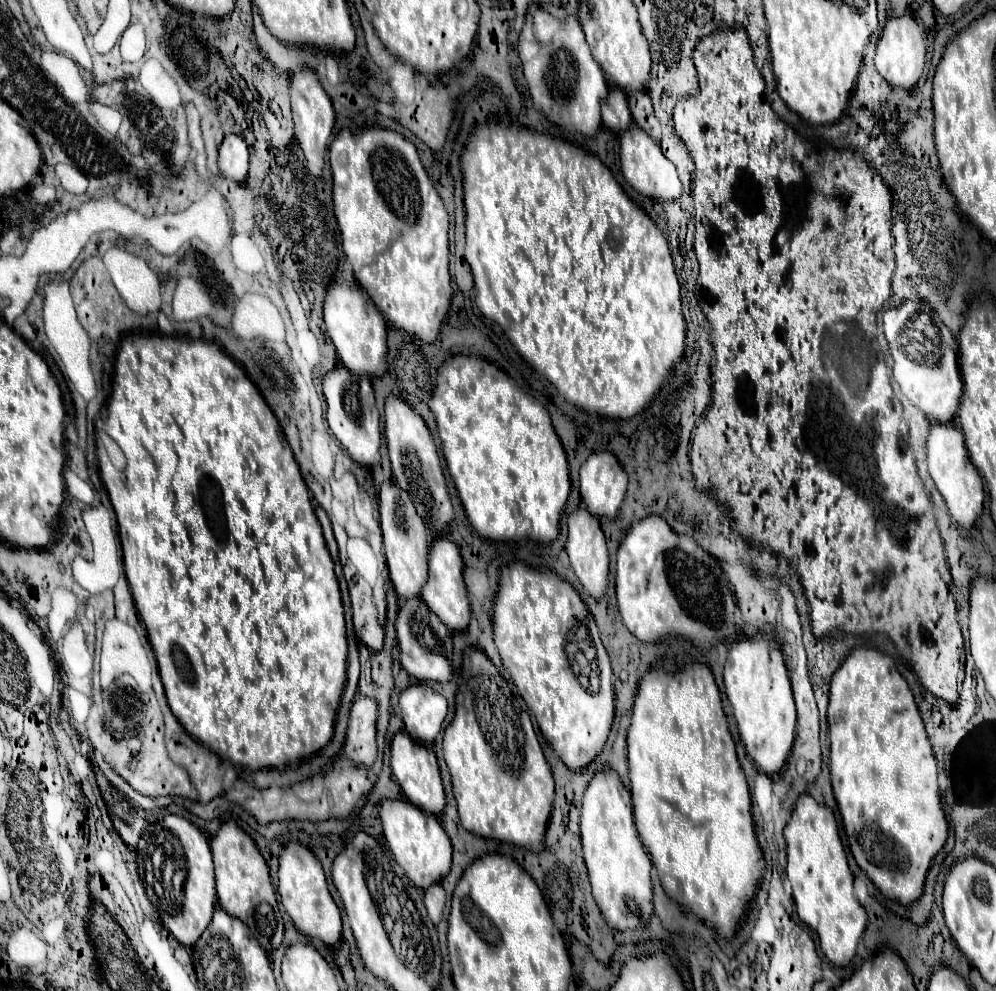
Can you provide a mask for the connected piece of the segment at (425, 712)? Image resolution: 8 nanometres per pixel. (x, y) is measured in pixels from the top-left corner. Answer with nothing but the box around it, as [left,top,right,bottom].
[399,683,447,743]

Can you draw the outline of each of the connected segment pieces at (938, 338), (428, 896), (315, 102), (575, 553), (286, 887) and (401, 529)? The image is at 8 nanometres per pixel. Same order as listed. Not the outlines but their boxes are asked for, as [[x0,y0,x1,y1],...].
[[883,299,963,423],[425,883,445,925],[291,67,335,175],[567,507,609,599],[277,841,341,945],[379,481,427,597]]

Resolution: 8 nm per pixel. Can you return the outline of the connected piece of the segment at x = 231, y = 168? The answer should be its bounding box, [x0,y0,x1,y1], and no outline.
[219,133,249,183]

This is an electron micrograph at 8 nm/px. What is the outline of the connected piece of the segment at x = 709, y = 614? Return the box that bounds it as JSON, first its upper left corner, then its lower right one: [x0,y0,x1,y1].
[615,515,737,649]

